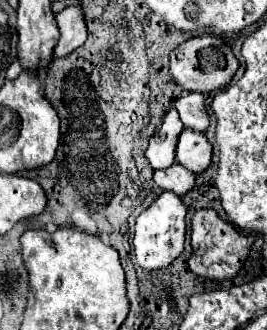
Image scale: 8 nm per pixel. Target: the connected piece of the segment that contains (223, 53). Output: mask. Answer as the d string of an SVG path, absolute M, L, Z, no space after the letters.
M202 35L194 37L190 41L184 41L170 53L170 75L188 93L212 93L218 91L224 83L230 83L238 69L238 59L232 55L232 49L228 43L214 35Z

